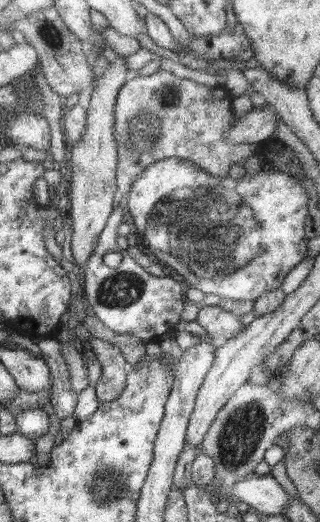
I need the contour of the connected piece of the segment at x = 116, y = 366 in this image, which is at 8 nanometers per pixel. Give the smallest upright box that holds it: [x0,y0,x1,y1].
[91,337,135,403]

